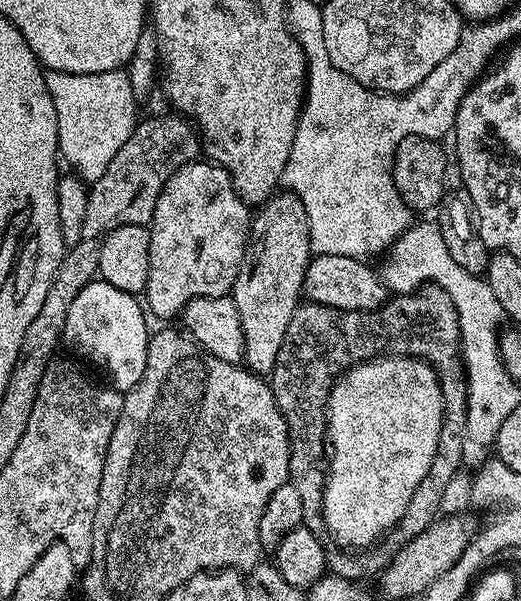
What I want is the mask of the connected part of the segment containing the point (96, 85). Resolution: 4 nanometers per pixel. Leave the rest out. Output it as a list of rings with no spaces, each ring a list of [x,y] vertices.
[[[51,69],[46,73],[46,86],[48,95],[52,95],[52,107],[56,107],[61,160],[74,165],[73,172],[87,183],[100,179],[108,171],[116,151],[128,143],[128,135],[132,135],[140,117],[127,70],[65,73]]]

